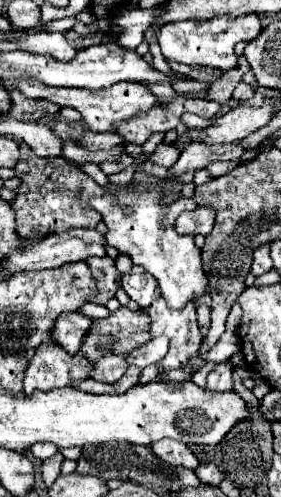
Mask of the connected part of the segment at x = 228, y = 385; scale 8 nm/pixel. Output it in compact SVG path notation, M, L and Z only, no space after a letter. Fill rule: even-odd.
M223 361L207 377L207 389L211 391L233 391L233 365Z

